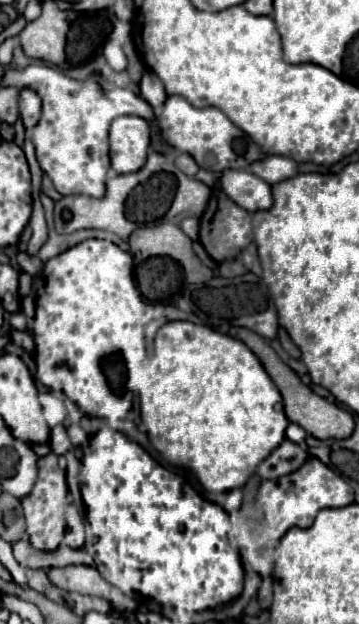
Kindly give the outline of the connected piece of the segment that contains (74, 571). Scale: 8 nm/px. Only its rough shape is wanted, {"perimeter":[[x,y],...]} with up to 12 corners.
{"perimeter":[[93,567],[49,569],[53,585],[111,599],[111,585]]}

